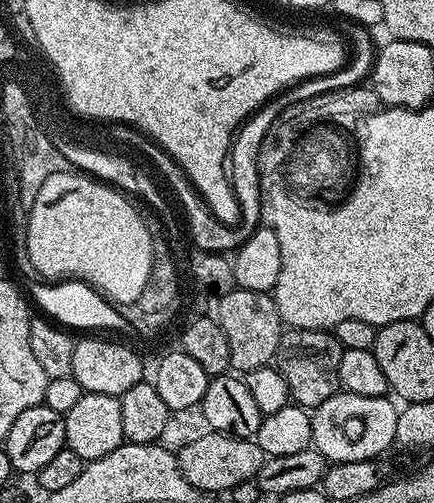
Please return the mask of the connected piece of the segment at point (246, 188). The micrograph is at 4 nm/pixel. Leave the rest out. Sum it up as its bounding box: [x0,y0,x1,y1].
[229,79,324,248]

